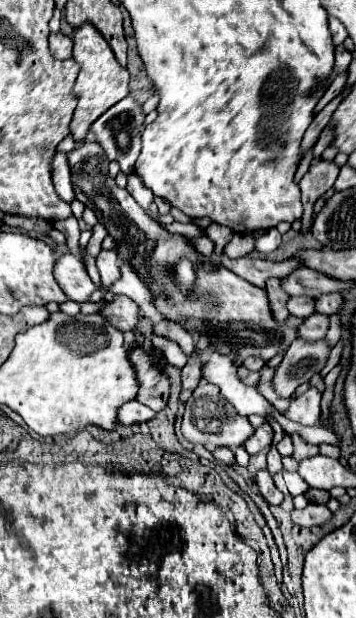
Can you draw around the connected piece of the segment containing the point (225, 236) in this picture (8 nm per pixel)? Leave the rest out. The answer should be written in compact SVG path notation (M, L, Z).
M212 222L206 229L206 235L215 243L215 254L222 255L234 233L228 227Z

